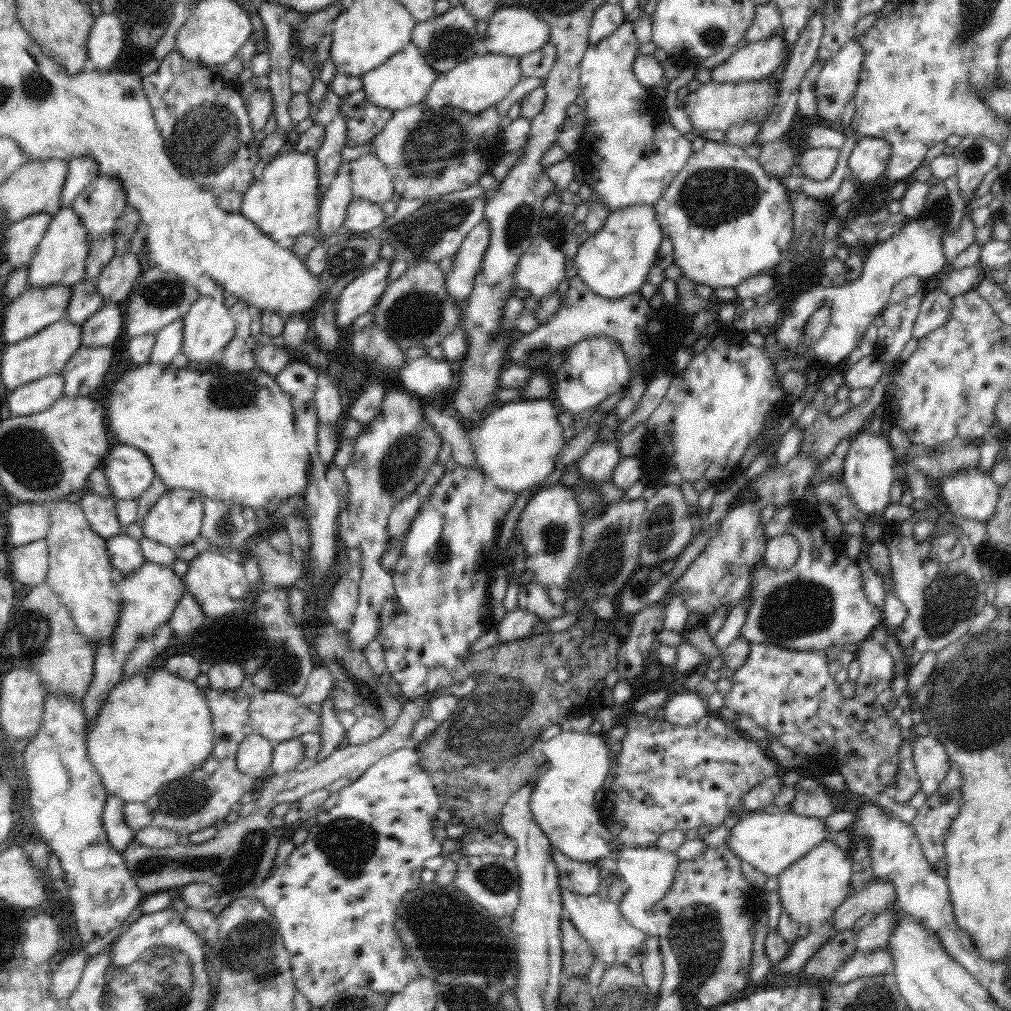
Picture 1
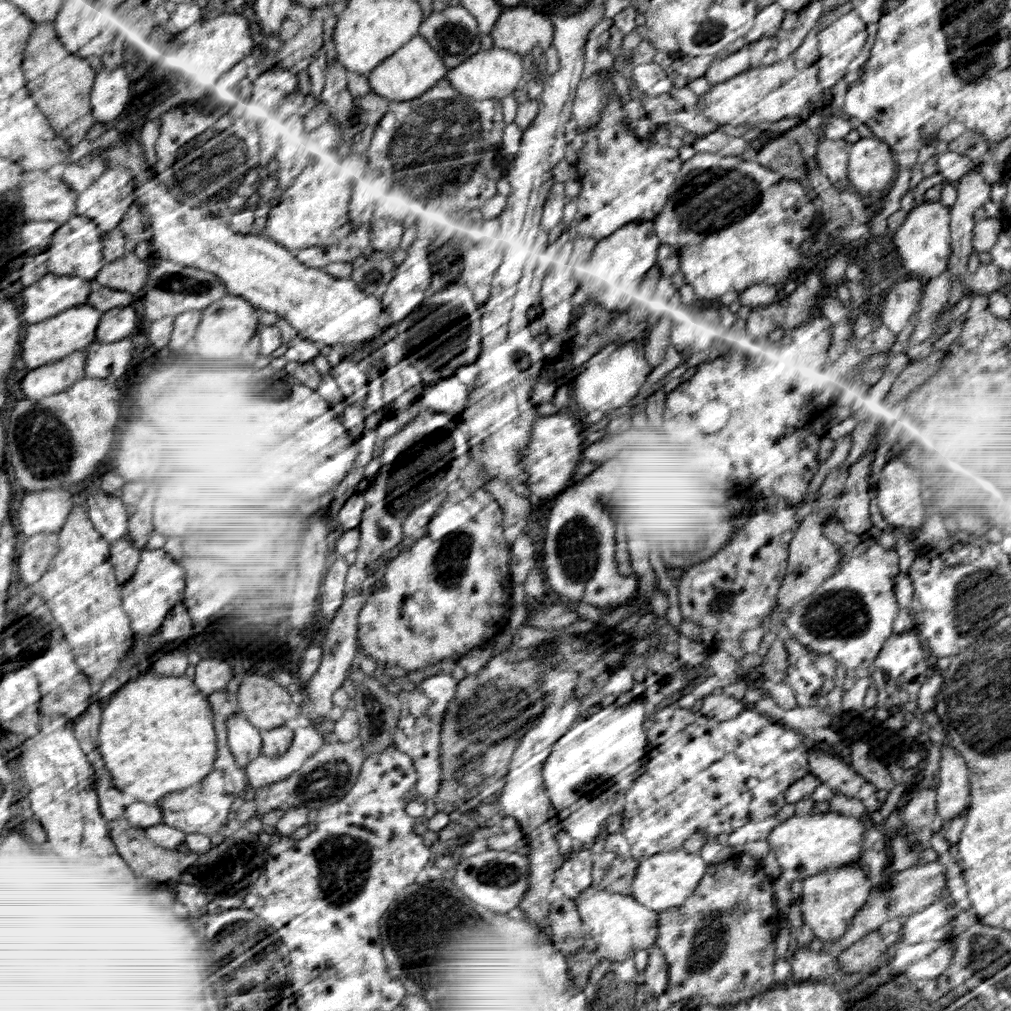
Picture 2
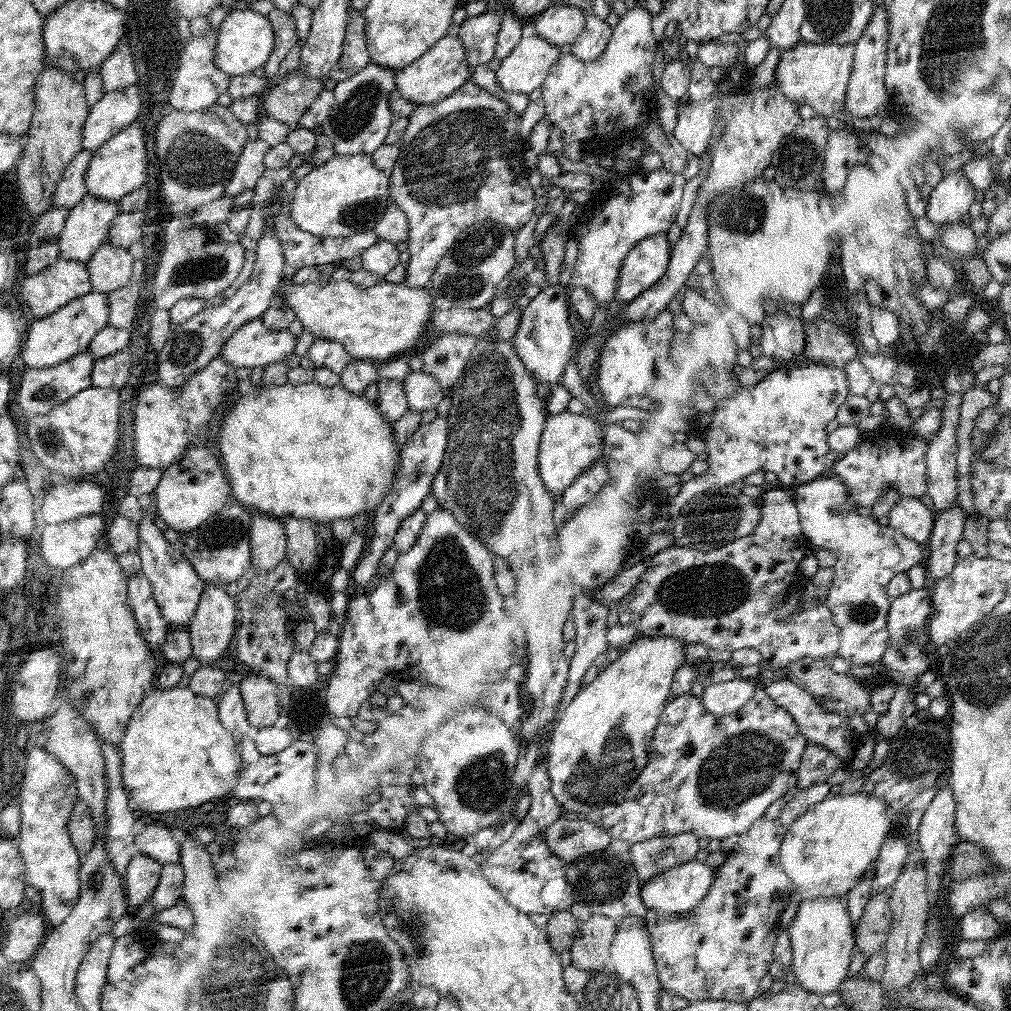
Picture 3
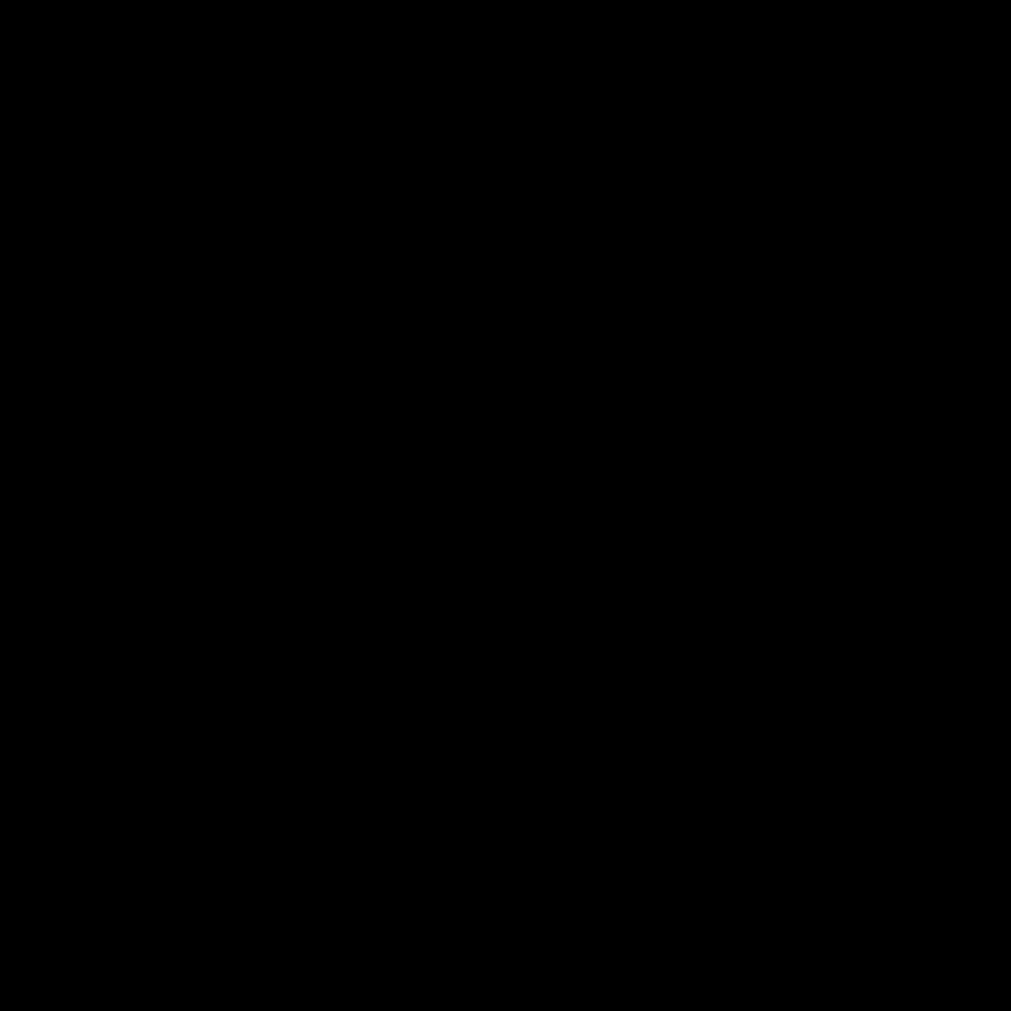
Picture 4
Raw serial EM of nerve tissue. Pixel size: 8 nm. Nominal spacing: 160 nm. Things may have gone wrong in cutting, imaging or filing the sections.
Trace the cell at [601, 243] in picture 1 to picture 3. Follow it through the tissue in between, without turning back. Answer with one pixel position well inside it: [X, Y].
[648, 261]

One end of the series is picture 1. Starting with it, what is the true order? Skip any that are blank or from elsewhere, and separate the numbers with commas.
1, 2, 3

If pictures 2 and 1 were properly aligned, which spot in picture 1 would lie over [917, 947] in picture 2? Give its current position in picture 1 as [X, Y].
[899, 942]

